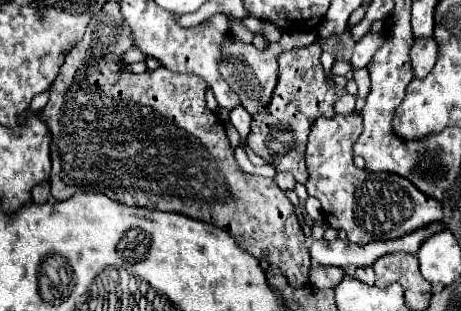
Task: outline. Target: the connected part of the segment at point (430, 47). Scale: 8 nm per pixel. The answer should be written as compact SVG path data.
M417 40L411 48L411 68L413 68L413 76L415 78L425 78L425 74L429 74L429 70L435 66L437 60L437 42L431 40Z

